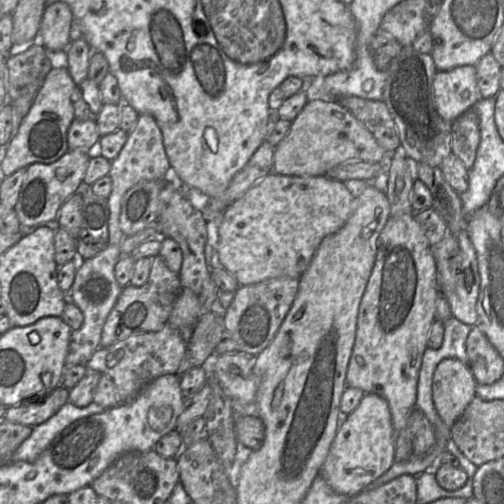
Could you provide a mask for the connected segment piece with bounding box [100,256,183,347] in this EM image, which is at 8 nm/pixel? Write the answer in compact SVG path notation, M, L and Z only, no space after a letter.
M161 256L149 258L153 259L147 282L140 287L129 284L122 289L103 326L101 347L108 347L131 335L157 332L168 325L174 303L183 286L179 275L169 269Z

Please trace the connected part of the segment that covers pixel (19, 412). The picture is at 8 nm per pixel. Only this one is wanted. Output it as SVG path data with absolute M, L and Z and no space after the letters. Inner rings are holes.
M59 386L49 393L41 403L35 401L34 403L7 407L4 419L34 427L55 415L69 401L69 393L70 389Z

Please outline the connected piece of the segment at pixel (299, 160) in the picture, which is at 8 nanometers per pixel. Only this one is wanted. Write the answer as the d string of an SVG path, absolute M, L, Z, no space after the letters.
M318 99L313 101L307 101L301 112L291 122L290 129L287 135L275 146L273 172L287 176L324 176L328 170L345 162L364 161L369 163L382 164L382 159L386 152L393 151L386 151L383 147L381 147L374 138L374 136L371 134L371 132L367 130L367 128L348 109L343 107L336 99Z

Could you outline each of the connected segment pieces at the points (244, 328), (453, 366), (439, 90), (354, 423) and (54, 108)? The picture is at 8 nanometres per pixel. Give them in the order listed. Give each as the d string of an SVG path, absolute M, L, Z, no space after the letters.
M271 278L260 283L239 286L230 306L223 312L224 327L233 336L239 352L257 356L274 339L298 293L300 278Z
M455 358L443 359L433 376L435 408L452 429L476 396L477 382L468 364Z
M476 65L459 66L437 71L433 81L434 103L438 114L447 122L454 122L481 99Z
M374 393L365 394L359 406L343 417L320 474L335 492L351 498L366 490L395 463L396 431L388 402Z
M59 58L44 78L17 133L4 148L1 169L6 177L33 163L53 163L69 150L68 129L75 119L73 96L76 87L67 67Z

